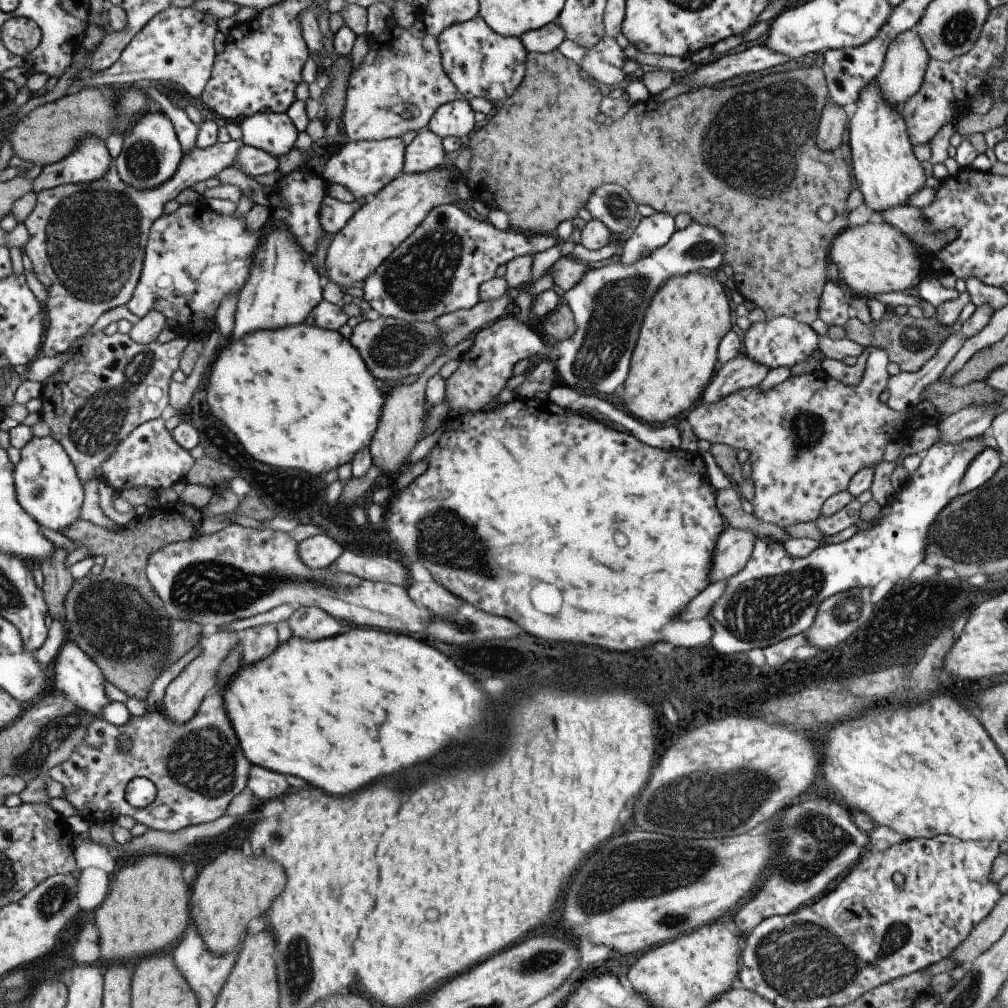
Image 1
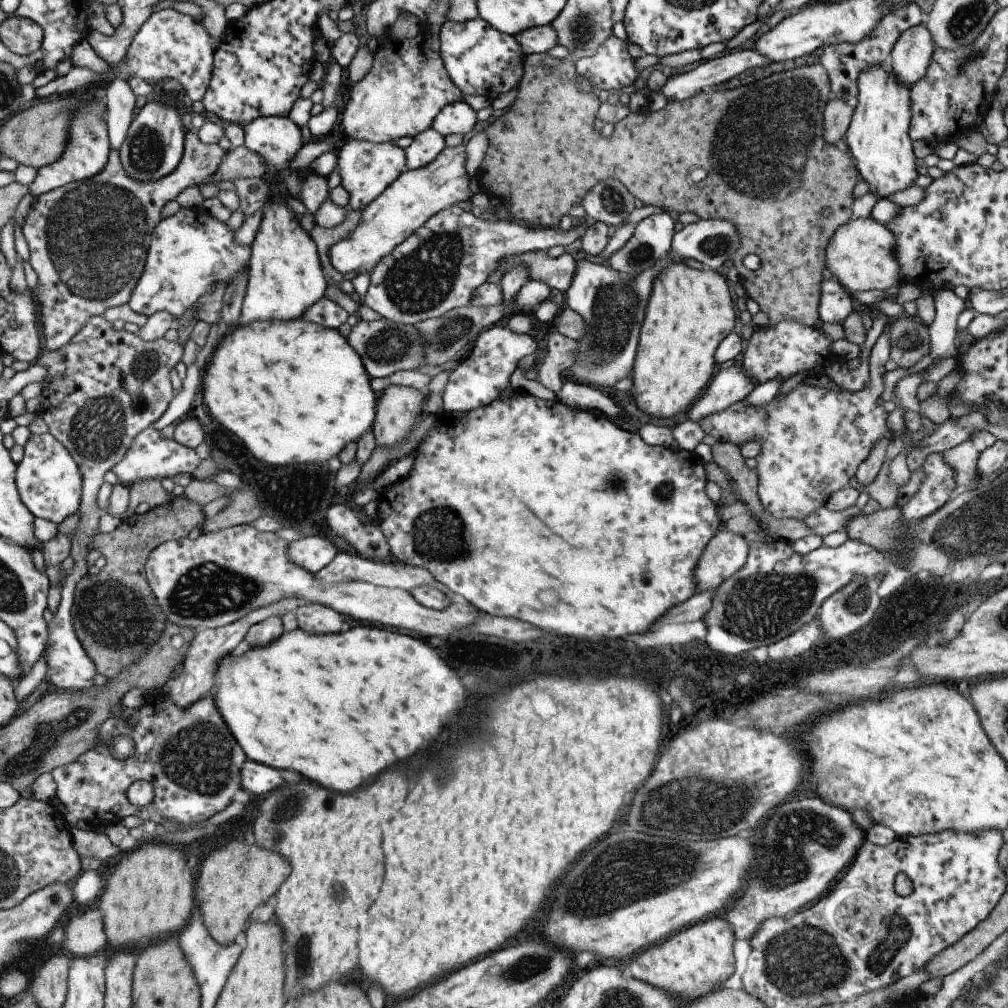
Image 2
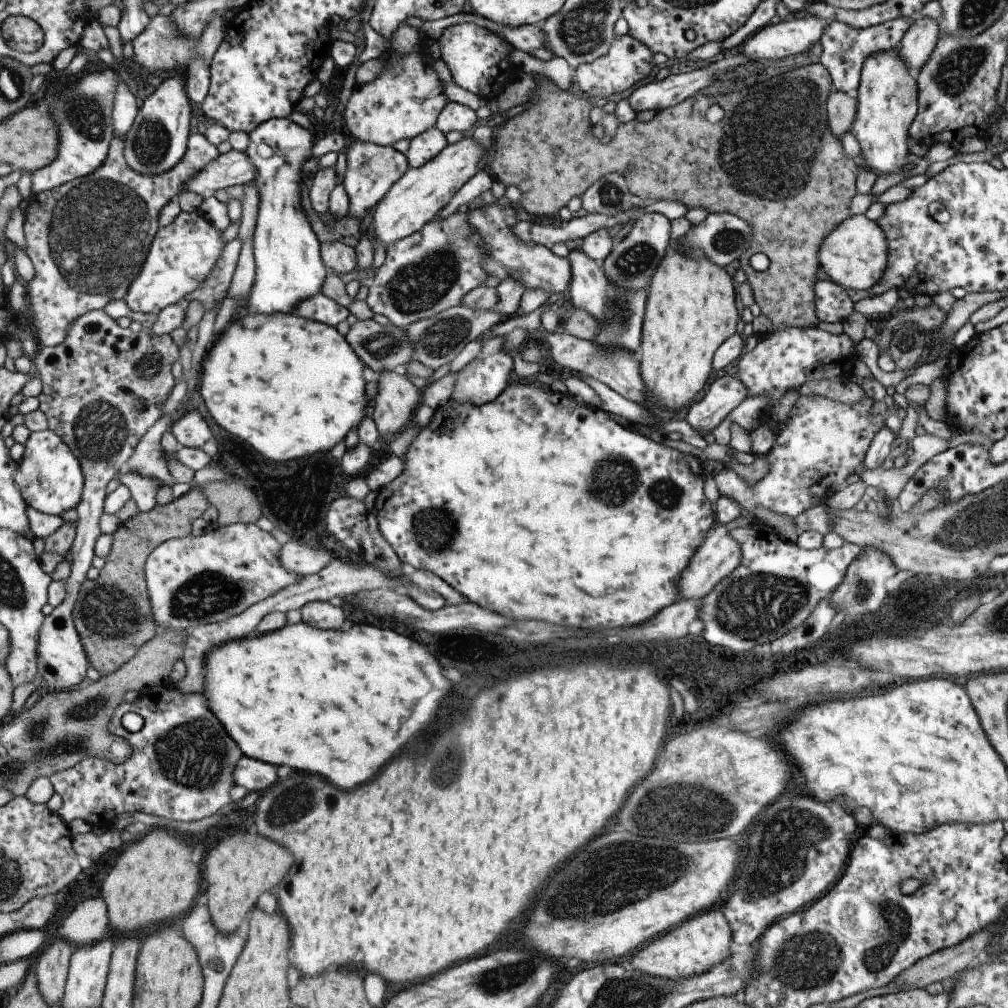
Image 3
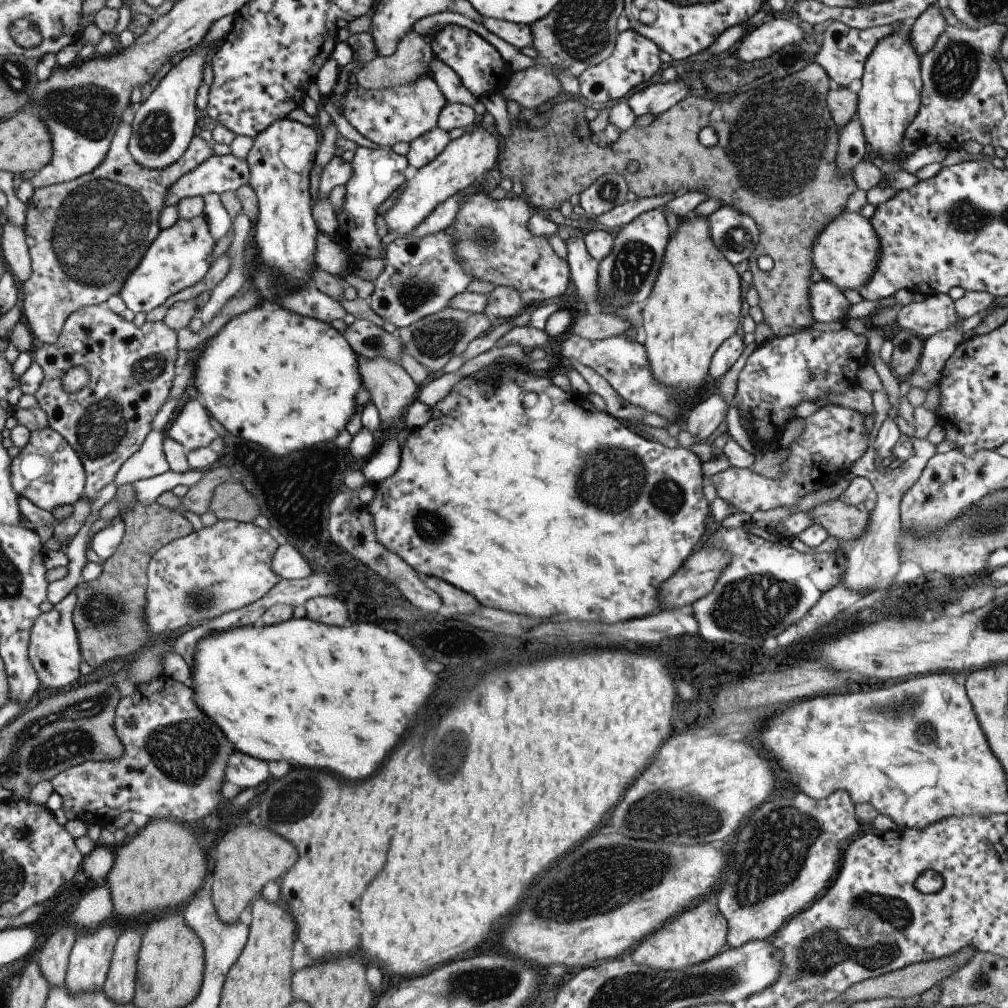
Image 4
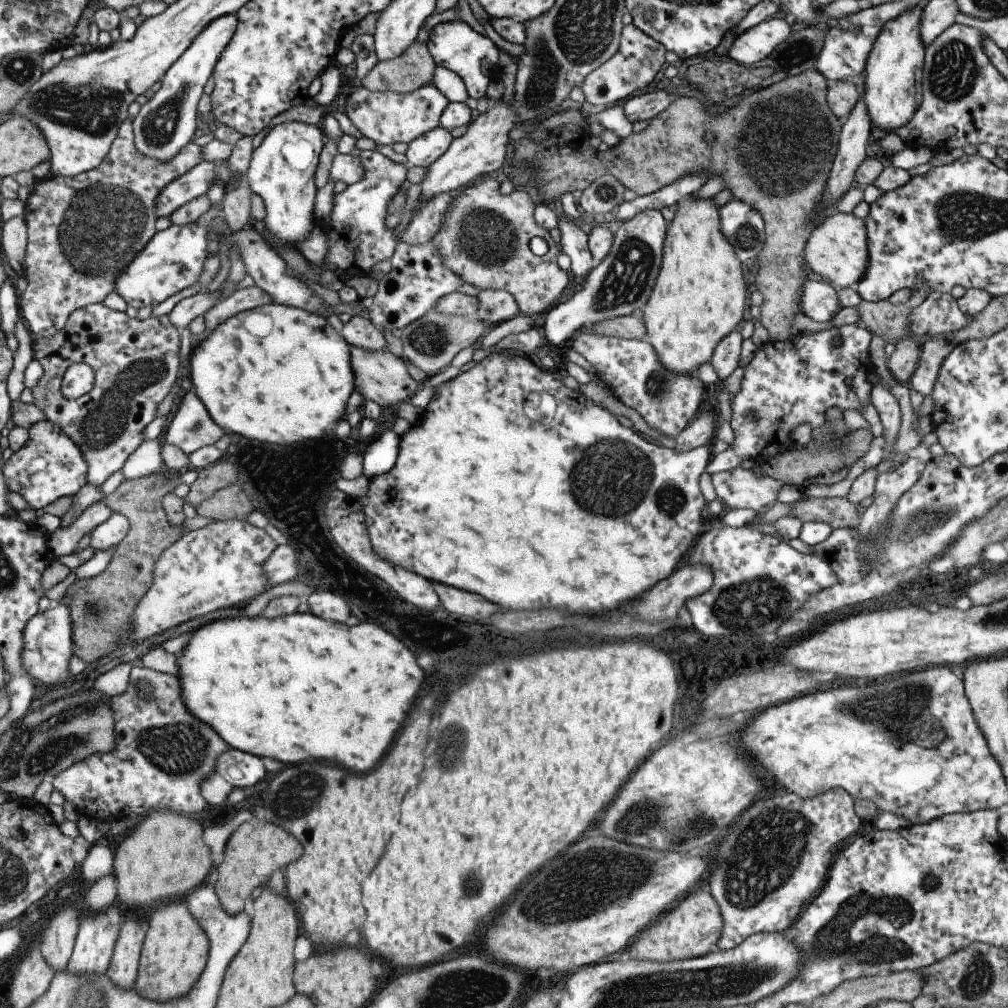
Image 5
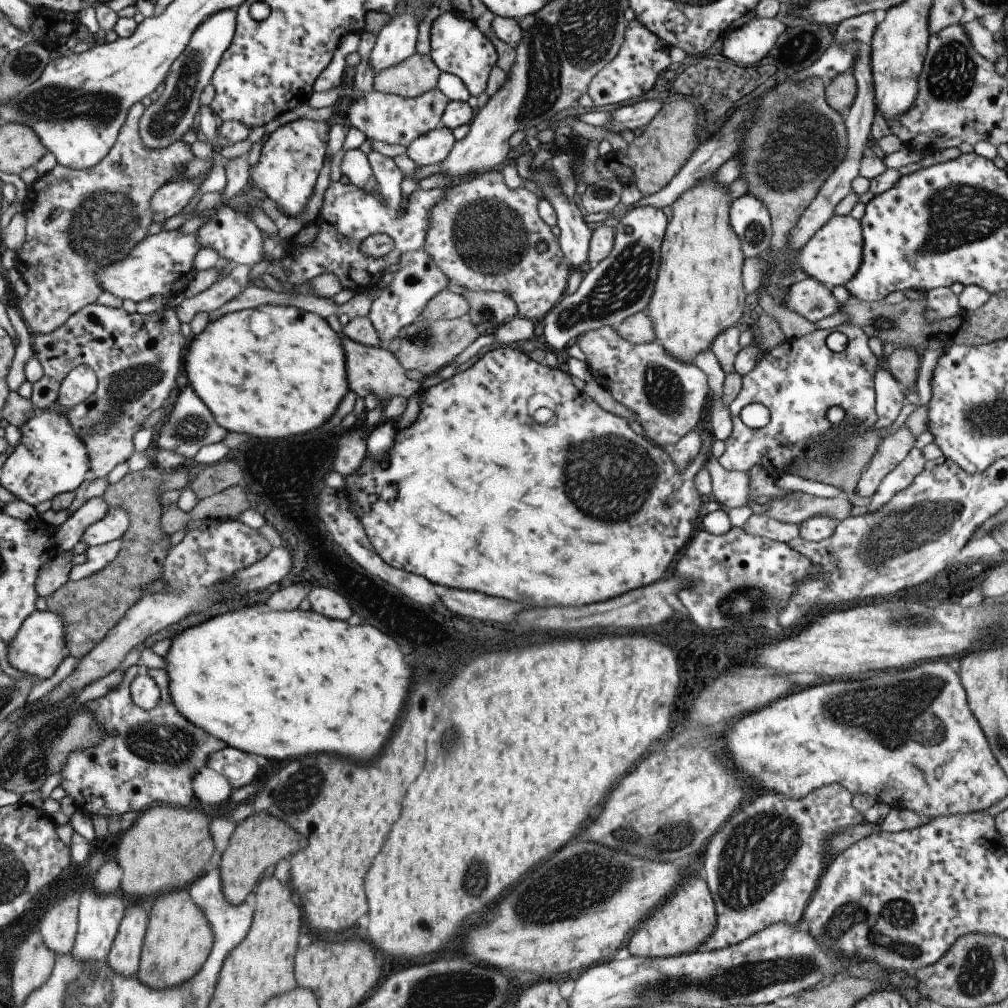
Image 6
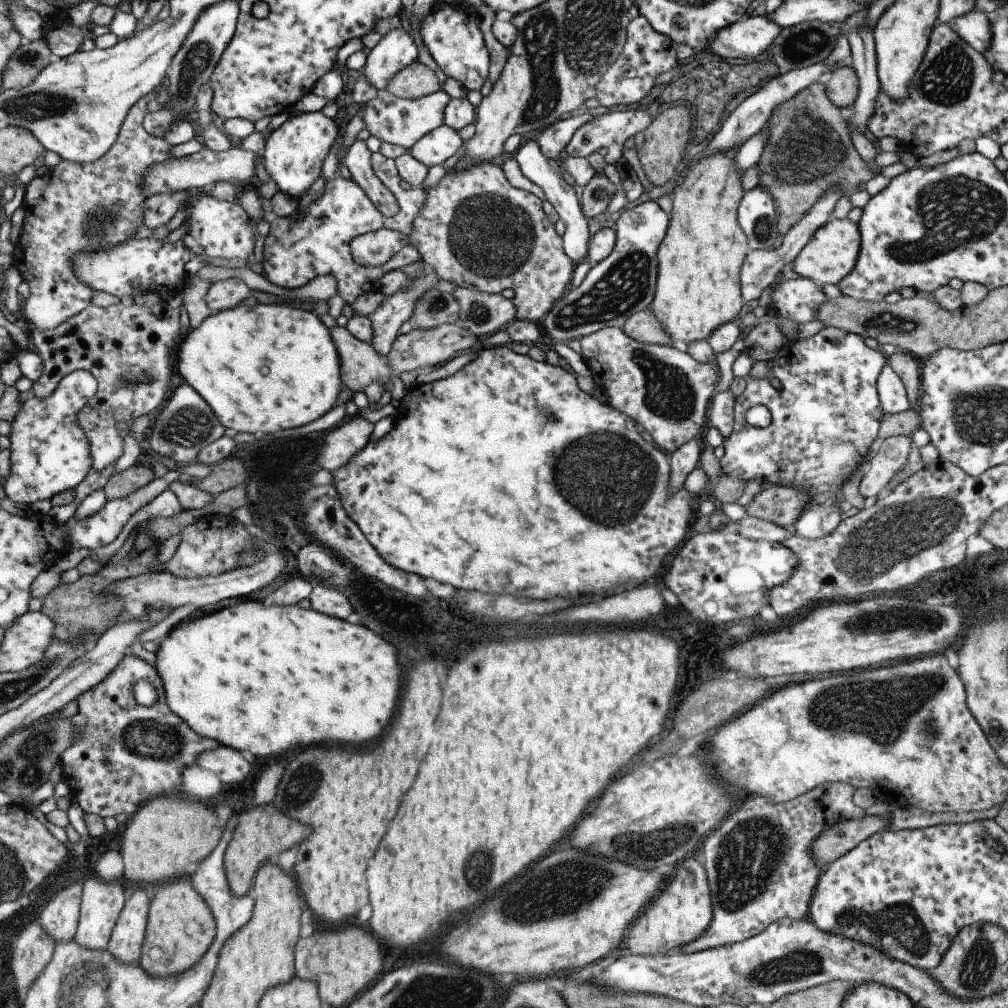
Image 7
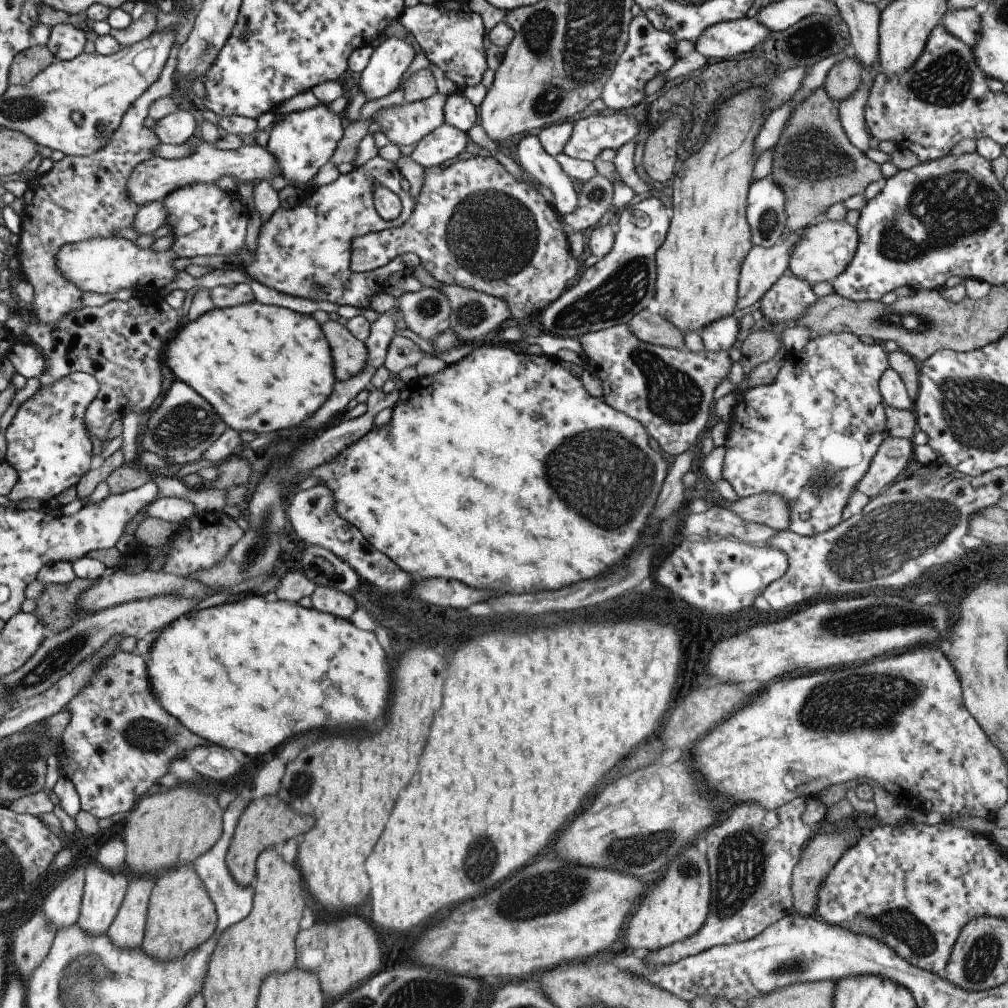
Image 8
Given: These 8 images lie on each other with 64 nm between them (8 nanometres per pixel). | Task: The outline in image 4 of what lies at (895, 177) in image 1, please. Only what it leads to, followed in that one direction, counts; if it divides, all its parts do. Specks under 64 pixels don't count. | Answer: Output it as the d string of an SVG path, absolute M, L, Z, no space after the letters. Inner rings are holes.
M894 24L896 34L880 40L868 55L863 70L862 90L858 93L858 120L866 142L874 154L884 162L895 162L902 151L902 140L907 126L914 120L921 103L923 82L921 58L910 44L910 24Z

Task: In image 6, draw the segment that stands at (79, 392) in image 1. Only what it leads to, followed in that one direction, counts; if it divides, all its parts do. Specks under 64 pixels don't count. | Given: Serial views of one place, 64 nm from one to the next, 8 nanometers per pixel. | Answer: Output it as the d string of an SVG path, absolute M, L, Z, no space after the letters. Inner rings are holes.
M94 302L72 314L72 316L70 316L62 326L54 330L54 332L35 334L34 344L31 345L33 346L34 357L40 360L44 372L42 378L33 384L33 393L30 399L36 408L48 410L50 403L52 404L52 408L58 406L58 400L56 400L56 398L58 398L58 388L60 388L63 377L65 377L71 369L76 368L76 366L86 365L88 368L94 370L94 374L96 374L97 378L97 387L94 394L86 398L84 402L80 402L80 404L72 404L73 407L70 410L66 410L66 412L62 412L62 416L66 416L66 418L70 420L70 426L72 426L74 432L82 438L82 442L84 442L84 446L86 446L90 458L90 472L92 472L96 478L105 478L107 474L110 474L113 468L116 468L117 464L122 464L124 460L128 460L130 456L132 456L132 453L135 451L132 438L134 438L134 434L142 428L142 424L148 420L148 416L157 408L165 406L173 398L174 393L177 391L176 378L178 378L178 372L180 372L183 367L183 353L187 343L180 331L180 320L178 320L178 316L176 316L176 307L170 308L170 306L166 305L150 314L141 314L138 312L128 313L123 307L110 308ZM36 610L30 614L22 622L13 641L9 646L7 645L7 658L12 668L19 672L42 676L42 678L50 678L58 670L60 660L67 655L69 652L66 650L64 620L62 620L62 616L48 610Z

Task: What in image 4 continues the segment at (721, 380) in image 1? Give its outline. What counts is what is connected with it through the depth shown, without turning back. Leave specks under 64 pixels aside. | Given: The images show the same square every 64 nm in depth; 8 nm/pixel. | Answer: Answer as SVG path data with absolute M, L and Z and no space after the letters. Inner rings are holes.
M714 392L707 400L698 402L687 412L688 418L677 440L680 447L688 449L700 441L707 440L724 422L728 402L720 392Z

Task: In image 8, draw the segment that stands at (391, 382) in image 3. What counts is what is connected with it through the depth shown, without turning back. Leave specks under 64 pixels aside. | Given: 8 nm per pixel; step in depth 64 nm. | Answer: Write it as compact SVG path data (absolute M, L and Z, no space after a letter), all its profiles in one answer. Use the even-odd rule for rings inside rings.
M328 320L321 327L322 334L326 335L326 340L330 344L336 380L350 380L350 376L362 372L362 368L368 362L366 344L336 320Z

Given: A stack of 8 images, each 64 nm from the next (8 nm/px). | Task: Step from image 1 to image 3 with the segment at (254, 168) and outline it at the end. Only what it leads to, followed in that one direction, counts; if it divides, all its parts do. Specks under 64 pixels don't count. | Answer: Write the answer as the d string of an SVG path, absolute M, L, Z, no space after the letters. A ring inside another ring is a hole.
M232 149L226 154L219 155L184 186L180 186L179 192L194 192L204 197L236 184L248 184L255 176L254 164L250 162L246 153Z

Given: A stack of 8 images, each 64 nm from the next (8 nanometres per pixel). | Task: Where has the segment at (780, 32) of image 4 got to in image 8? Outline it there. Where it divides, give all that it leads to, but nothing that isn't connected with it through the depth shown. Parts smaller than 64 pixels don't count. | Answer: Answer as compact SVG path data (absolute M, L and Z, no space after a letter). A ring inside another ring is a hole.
M751 14L706 28L704 34L694 42L694 48L708 59L728 58L742 52L752 52L756 46L766 42L770 32L762 22L756 22Z

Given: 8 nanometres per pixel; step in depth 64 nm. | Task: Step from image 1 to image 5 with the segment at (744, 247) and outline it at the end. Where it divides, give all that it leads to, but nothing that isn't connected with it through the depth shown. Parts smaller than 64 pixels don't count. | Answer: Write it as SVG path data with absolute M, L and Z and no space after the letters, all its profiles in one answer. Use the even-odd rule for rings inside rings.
M812 68L810 70L806 70L806 72L802 72L802 74L797 74L788 78L785 78L782 82L778 82L778 84L774 84L774 86L770 86L770 88L766 88L766 90L758 90L758 92L752 92L748 98L742 98L736 106L732 106L730 110L726 110L724 114L720 114L720 116L708 116L706 114L706 106L700 100L696 98L677 98L670 102L670 106L663 110L660 114L656 115L652 120L650 120L649 126L642 130L641 132L631 132L630 136L626 138L621 138L620 144L618 146L614 146L612 150L606 152L600 152L598 149L592 149L589 146L589 134L587 132L572 132L572 130L566 130L566 128L556 128L552 129L550 132L550 136L546 138L546 140L542 140L542 142L534 142L534 140L530 138L524 138L520 141L513 142L513 145L516 146L516 152L514 154L514 161L512 164L518 166L522 160L530 160L530 162L537 163L538 166L533 167L534 172L540 169L539 174L539 183L538 184L538 192L540 192L540 196L544 196L542 202L544 202L545 198L548 200L554 200L554 198L559 198L560 196L564 196L566 192L574 192L574 190L584 190L587 189L595 180L598 180L601 176L604 175L615 175L618 179L618 182L621 182L626 188L630 188L630 190L634 190L637 196L640 197L642 195L650 195L652 192L656 192L656 190L660 190L660 188L664 188L664 186L670 186L676 180L680 180L680 178L684 178L684 176L690 176L690 174L694 174L694 172L706 172L708 176L720 176L722 180L724 180L724 188L728 190L728 192L732 192L732 198L734 200L742 200L742 202L746 202L748 206L752 206L762 218L764 218L764 224L766 224L766 244L765 247L762 248L762 252L760 252L760 256L758 256L758 262L760 262L760 268L758 268L758 274L756 274L755 283L753 285L753 289L758 289L764 296L764 302L760 306L761 316L759 318L760 322L764 325L764 328L768 330L768 334L770 337L769 342L782 342L790 337L790 330L792 330L792 320L794 320L794 316L796 314L800 314L800 298L802 298L802 286L804 286L804 282L806 278L804 278L804 269L807 269L804 262L804 251L805 244L810 238L810 234L812 234L812 230L816 228L816 226L820 226L820 223L824 222L824 220L832 215L835 212L836 204L832 204L832 206L828 206L826 210L820 206L822 204L822 196L826 193L826 184L828 184L828 176L830 176L830 172L832 170L834 159L836 158L836 154L838 154L838 147L840 144L840 133L842 132L842 125L844 121L836 118L836 114L828 108L827 105L827 88L829 82L825 76L822 76L818 70ZM711 131L714 134L714 143L707 143L704 140L704 135L706 132ZM816 212L824 212L822 214L822 218L816 222L816 220L812 220L812 216L816 214Z

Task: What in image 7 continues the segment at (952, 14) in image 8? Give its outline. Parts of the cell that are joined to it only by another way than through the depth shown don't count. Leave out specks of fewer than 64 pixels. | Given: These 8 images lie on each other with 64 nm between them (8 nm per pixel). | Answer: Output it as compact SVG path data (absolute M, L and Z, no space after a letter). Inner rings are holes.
M970 10L964 16L958 16L951 25L956 34L977 50L986 54L990 48L990 25L986 13Z

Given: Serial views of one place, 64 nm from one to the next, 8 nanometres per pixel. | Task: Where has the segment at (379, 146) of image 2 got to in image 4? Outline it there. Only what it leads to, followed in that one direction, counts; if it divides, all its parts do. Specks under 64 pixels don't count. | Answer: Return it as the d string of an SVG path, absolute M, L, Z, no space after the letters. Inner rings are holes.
M366 146L359 147L354 152L354 158L351 162L352 176L350 176L350 182L345 184L344 202L341 209L335 212L338 230L331 237L346 252L349 264L348 270L353 272L355 265L368 259L380 258L380 249L386 250L388 248L388 244L383 245L382 237L377 233L377 210L394 190L404 184L411 169L406 157L396 154L391 147L382 147L378 150L369 149Z

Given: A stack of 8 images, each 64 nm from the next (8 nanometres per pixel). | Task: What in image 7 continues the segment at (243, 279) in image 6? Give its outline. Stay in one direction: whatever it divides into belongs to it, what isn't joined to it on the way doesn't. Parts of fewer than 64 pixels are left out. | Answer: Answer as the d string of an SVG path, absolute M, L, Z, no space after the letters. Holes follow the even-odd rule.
M231 278L211 283L206 295L206 304L212 313L234 308L240 302L246 302L251 289L239 278Z

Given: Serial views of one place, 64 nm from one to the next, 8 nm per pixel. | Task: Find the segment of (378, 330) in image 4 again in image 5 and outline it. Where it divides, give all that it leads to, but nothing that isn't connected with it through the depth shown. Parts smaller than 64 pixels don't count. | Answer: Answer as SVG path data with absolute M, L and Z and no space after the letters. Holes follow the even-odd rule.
M352 317L344 324L341 335L351 346L364 350L387 350L383 330L376 328L369 317Z

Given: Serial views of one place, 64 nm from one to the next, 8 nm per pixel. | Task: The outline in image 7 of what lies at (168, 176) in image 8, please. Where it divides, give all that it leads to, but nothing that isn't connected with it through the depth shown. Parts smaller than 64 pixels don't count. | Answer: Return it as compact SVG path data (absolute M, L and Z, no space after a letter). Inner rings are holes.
M202 144L202 149L194 154L180 158L168 158L166 162L160 162L160 164L154 164L152 168L148 168L140 186L142 186L144 196L152 198L156 194L209 189L214 183L221 180L252 185L256 183L256 164L256 152L246 151L238 147L216 152L212 148L208 148L206 144Z

